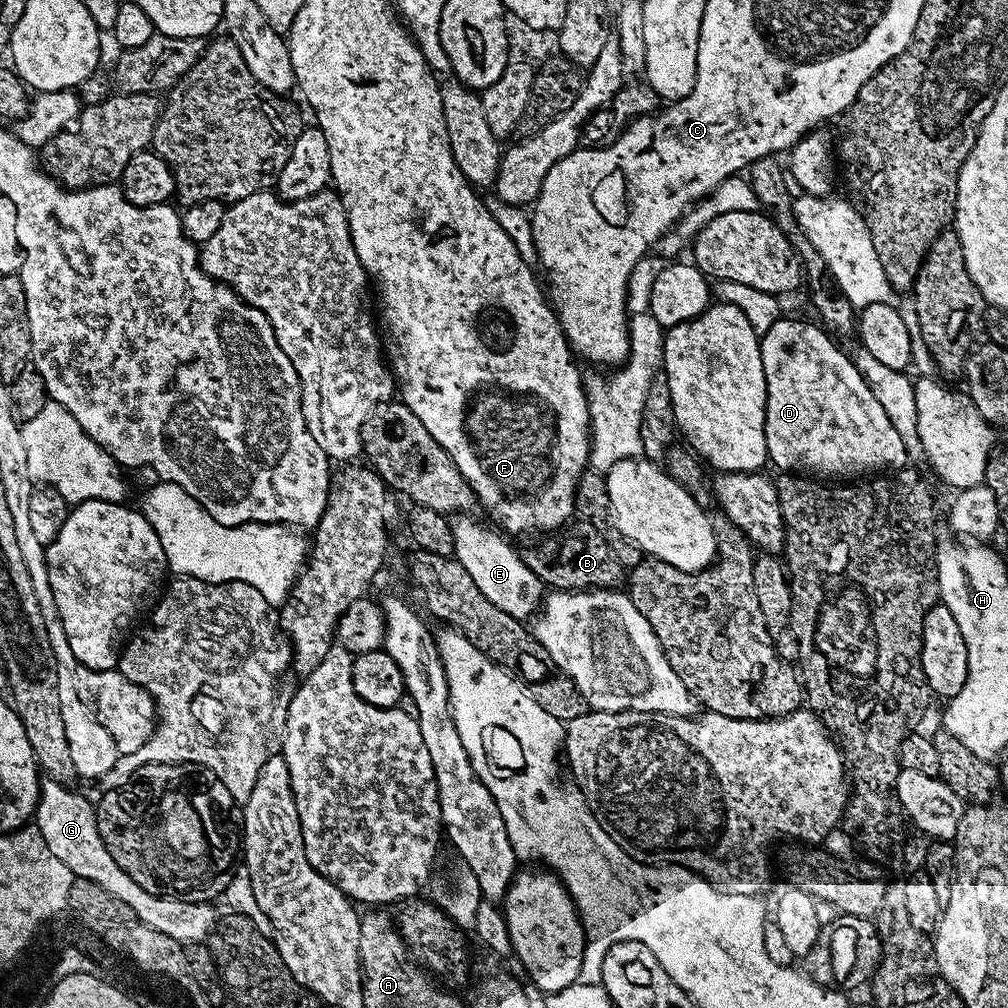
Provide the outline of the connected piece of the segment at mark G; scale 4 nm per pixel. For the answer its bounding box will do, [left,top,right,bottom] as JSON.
[34,778,218,942]

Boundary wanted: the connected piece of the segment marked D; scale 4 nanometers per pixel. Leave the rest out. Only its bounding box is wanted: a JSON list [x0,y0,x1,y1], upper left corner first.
[760,318,909,478]

